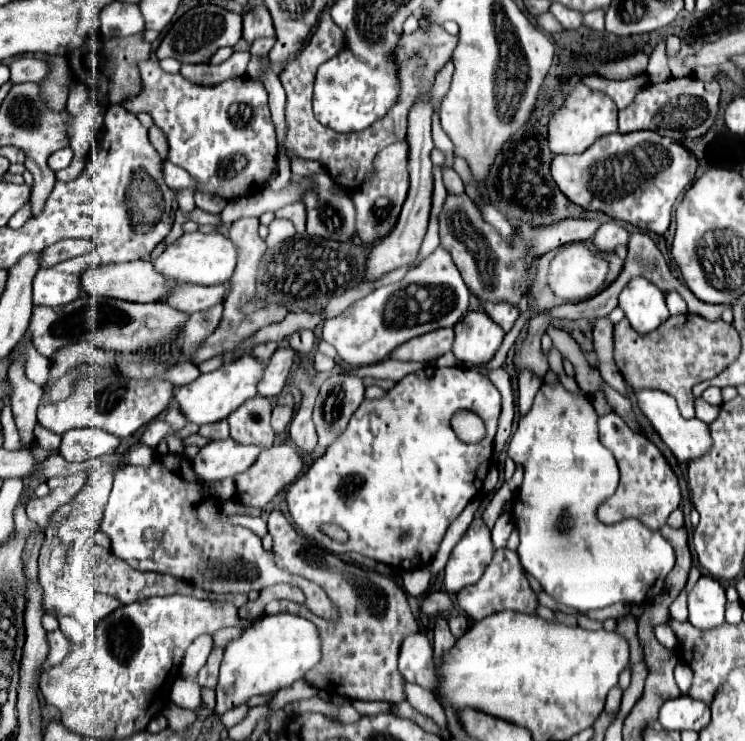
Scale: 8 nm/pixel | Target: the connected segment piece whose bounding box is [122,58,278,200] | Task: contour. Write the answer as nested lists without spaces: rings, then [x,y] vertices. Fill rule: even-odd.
[[[154,58],[140,62],[138,68],[144,90],[136,98],[126,100],[122,106],[130,112],[148,112],[154,118],[154,124],[164,132],[168,140],[168,160],[184,168],[198,182],[198,192],[212,194],[222,200],[234,200],[240,196],[256,194],[266,186],[270,174],[274,172],[278,140],[274,122],[270,118],[268,94],[262,82],[254,82],[250,78],[230,78],[214,86],[200,86],[188,82],[182,78],[182,74],[164,72]]]

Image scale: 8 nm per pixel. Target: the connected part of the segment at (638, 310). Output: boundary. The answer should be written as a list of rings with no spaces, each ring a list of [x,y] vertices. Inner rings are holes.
[[[634,278],[622,290],[618,302],[630,326],[640,334],[656,330],[662,322],[666,322],[666,318],[670,318],[664,292],[646,278]]]

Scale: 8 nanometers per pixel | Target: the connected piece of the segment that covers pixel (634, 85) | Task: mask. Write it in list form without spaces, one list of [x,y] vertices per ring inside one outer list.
[[[642,72],[638,76],[630,76],[626,80],[608,80],[608,78],[602,78],[598,74],[592,74],[592,76],[584,78],[582,82],[592,90],[608,94],[616,102],[616,106],[622,110],[634,100],[634,96],[640,90],[644,90],[650,84],[650,78],[648,78],[648,72]]]

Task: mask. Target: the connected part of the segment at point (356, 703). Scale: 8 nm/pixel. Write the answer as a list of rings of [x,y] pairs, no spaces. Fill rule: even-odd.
[[[354,700],[352,705],[361,715],[375,715],[381,712],[389,711],[392,706],[390,702],[386,701],[363,700]]]

